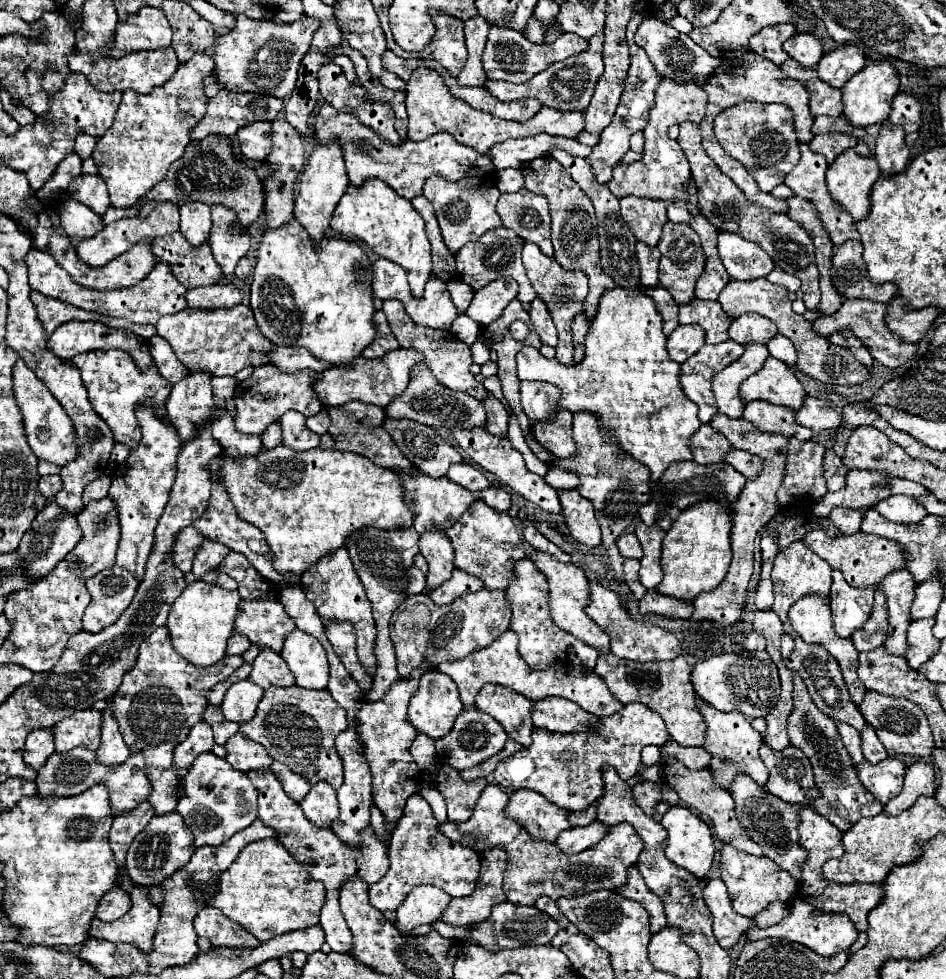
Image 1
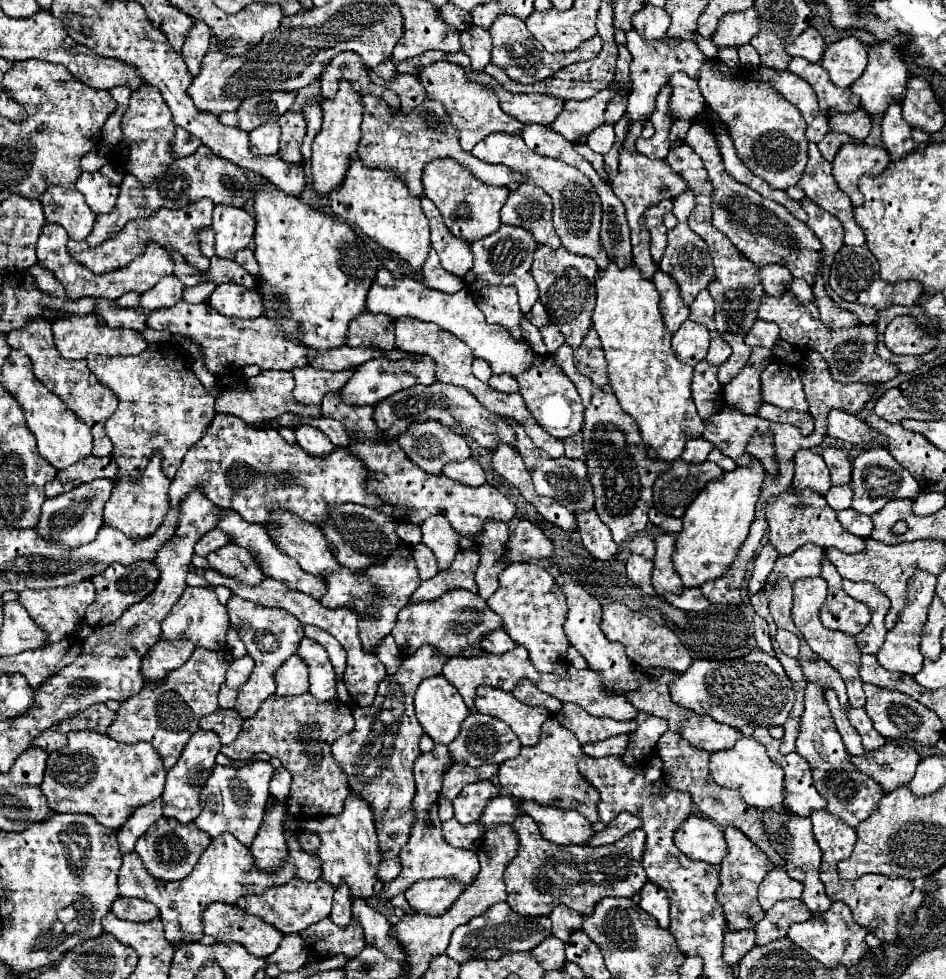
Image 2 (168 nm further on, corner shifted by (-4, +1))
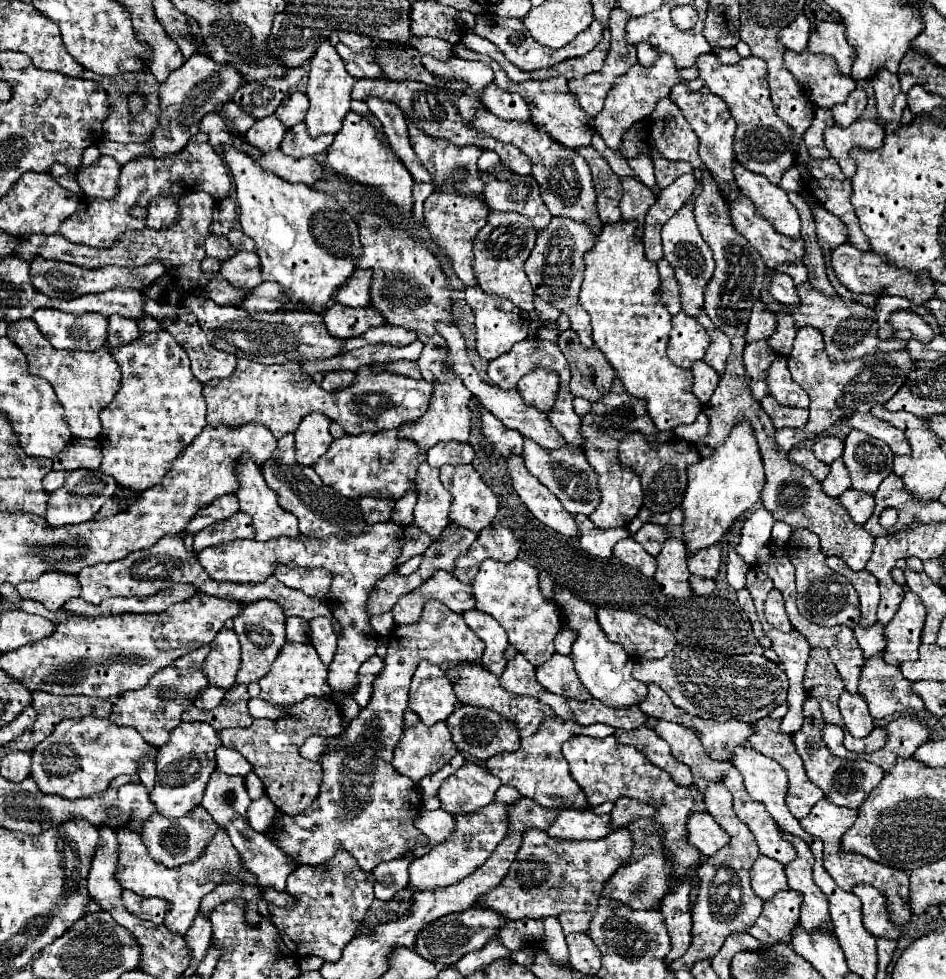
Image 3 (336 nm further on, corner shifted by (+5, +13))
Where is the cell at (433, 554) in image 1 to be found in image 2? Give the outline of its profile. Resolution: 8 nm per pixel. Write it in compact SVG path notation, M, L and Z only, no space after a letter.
M429 517L423 525L423 543L435 553L439 569L449 567L459 551L459 533L445 517Z

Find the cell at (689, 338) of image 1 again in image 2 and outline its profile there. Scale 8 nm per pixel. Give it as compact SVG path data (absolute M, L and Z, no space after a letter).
M687 319L683 327L673 335L673 353L681 363L695 367L699 361L705 359L707 349L709 349L709 329L697 325L691 319Z

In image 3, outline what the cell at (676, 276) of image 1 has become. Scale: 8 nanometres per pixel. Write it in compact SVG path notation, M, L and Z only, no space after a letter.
M686 201L684 207L672 215L666 225L662 227L662 247L664 247L664 259L674 267L678 285L680 285L680 303L686 315L696 317L702 303L704 303L704 287L710 281L712 273L714 273L714 259L712 259L712 251L706 245L706 241L702 239L696 223L694 223L694 213L692 213L694 201Z

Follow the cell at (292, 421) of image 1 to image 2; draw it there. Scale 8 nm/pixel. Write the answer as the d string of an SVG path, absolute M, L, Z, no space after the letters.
M301 425L295 429L297 435L297 443L313 457L325 457L329 453L333 453L335 445L327 439L325 433L321 433L319 429L311 427L311 425Z

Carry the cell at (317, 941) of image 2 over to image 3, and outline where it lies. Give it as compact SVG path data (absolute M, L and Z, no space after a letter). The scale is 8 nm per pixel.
M336 851L328 863L296 867L288 877L286 889L298 897L298 905L294 909L270 907L272 923L286 947L300 957L318 955L324 961L338 961L374 899L372 873L360 871L356 859L346 851Z

